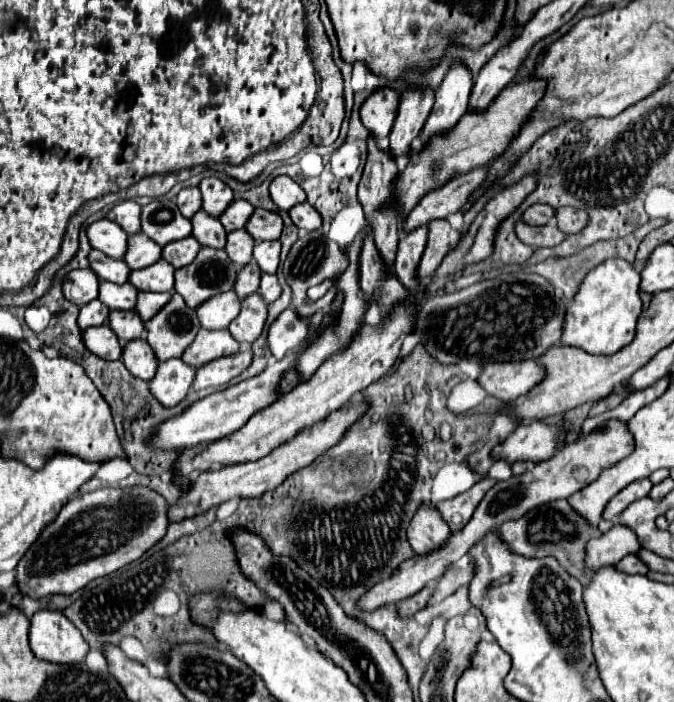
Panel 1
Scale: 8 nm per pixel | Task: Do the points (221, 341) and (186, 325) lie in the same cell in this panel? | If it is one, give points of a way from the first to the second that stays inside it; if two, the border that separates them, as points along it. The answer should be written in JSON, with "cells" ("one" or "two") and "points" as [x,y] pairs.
{"cells":"two","points":[[182,359],[182,353],[185,353],[185,350],[193,344],[202,327]]}

